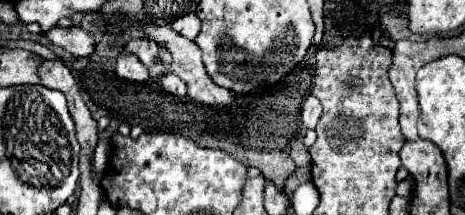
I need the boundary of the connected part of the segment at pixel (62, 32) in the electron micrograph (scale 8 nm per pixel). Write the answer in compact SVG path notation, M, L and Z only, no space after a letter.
M81 26L71 28L51 28L47 32L51 44L65 48L73 56L91 56L95 52L95 38Z

